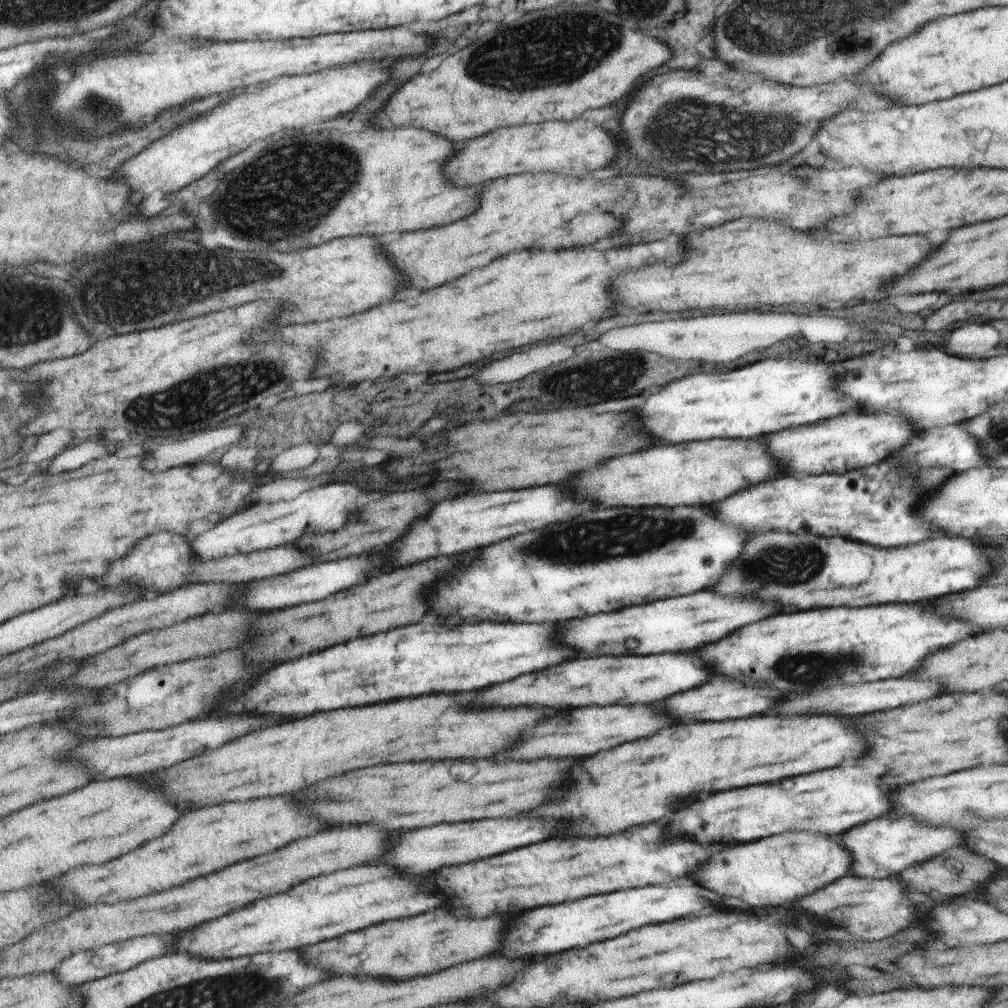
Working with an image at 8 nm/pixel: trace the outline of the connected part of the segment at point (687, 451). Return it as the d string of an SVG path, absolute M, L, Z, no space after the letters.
M707 440L707 442L695 442L695 444L671 444L671 446L649 446L633 454L621 454L605 460L599 466L587 468L579 474L575 474L571 480L565 482L567 492L573 492L577 500L587 500L591 504L605 504L605 506L629 506L629 508L649 508L649 506L661 506L661 508L673 508L678 506L693 506L695 504L707 504L717 502L721 498L727 498L739 489L744 489L747 484L765 482L775 472L775 464L771 464L771 458L763 450L763 446L755 440Z

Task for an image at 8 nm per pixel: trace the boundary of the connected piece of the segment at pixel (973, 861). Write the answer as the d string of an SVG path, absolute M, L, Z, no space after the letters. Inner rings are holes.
M953 846L935 858L929 858L917 866L911 866L911 868L905 868L903 872L897 872L895 878L901 882L905 892L923 892L923 894L937 892L939 896L961 896L961 894L975 890L979 884L983 884L991 876L993 868L995 866L989 860L975 856L975 854L967 852L965 848Z

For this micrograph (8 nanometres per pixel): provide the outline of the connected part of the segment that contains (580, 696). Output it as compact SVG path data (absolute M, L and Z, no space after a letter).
M657 654L657 656L619 656L619 658L573 658L551 668L517 676L503 684L477 690L469 696L471 706L531 706L531 708L581 708L581 706L615 706L615 704L651 704L675 692L693 688L709 680L709 672L695 656Z

